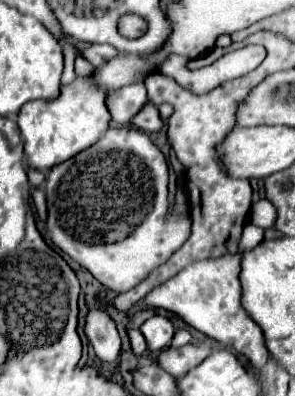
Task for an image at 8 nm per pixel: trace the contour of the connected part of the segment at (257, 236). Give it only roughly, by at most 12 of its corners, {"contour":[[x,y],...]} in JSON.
{"contour":[[252,223],[244,227],[240,249],[252,249],[264,237],[264,229]]}

